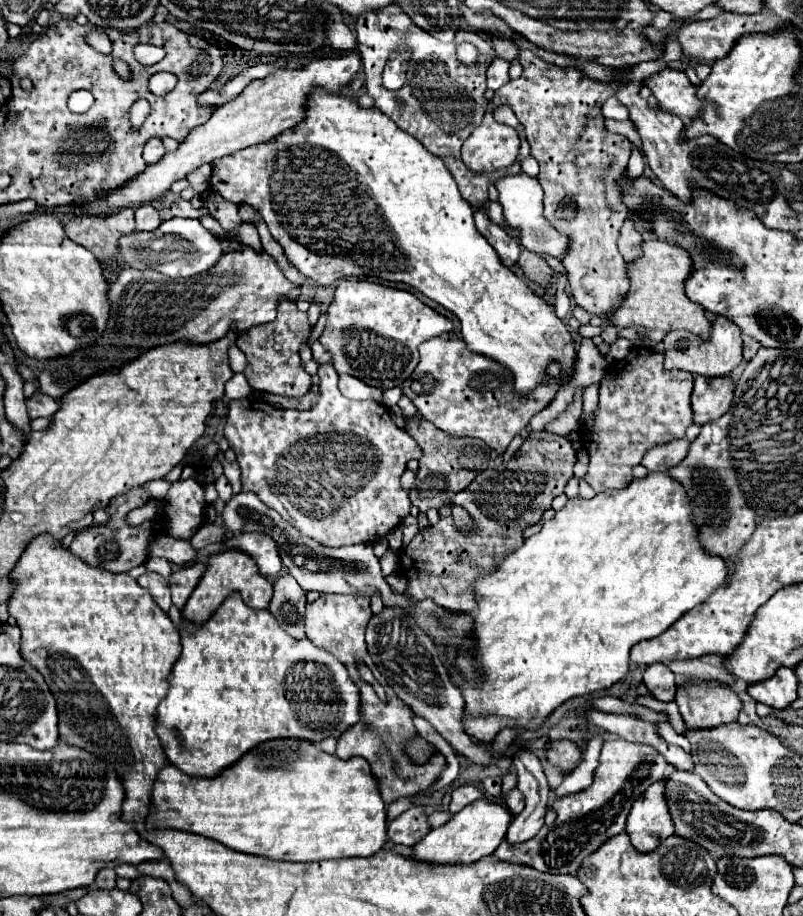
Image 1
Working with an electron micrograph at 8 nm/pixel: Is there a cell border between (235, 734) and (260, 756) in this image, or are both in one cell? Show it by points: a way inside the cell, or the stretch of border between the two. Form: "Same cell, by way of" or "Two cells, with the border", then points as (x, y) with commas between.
Two cells, with the border (231, 767), (240, 758), (243, 758), (244, 754), (255, 749), (256, 746), (267, 741), (282, 739)

